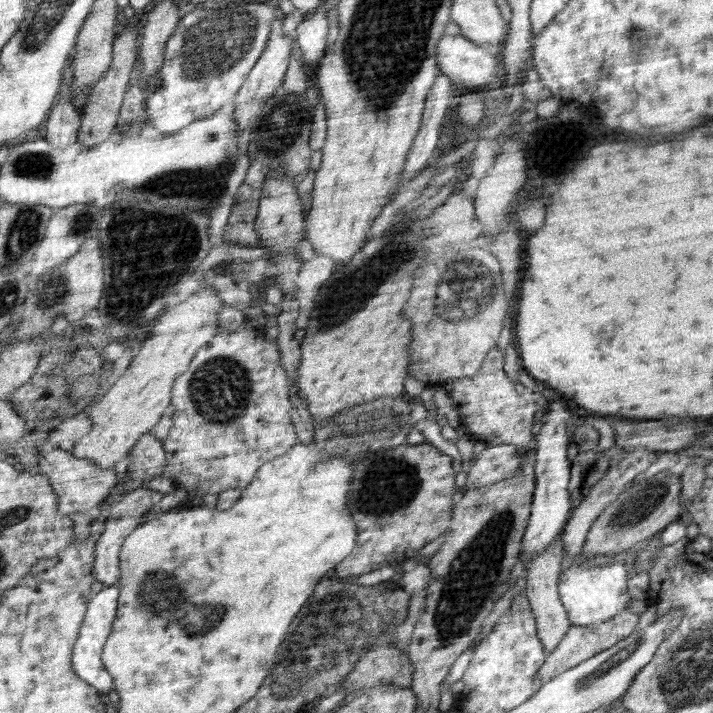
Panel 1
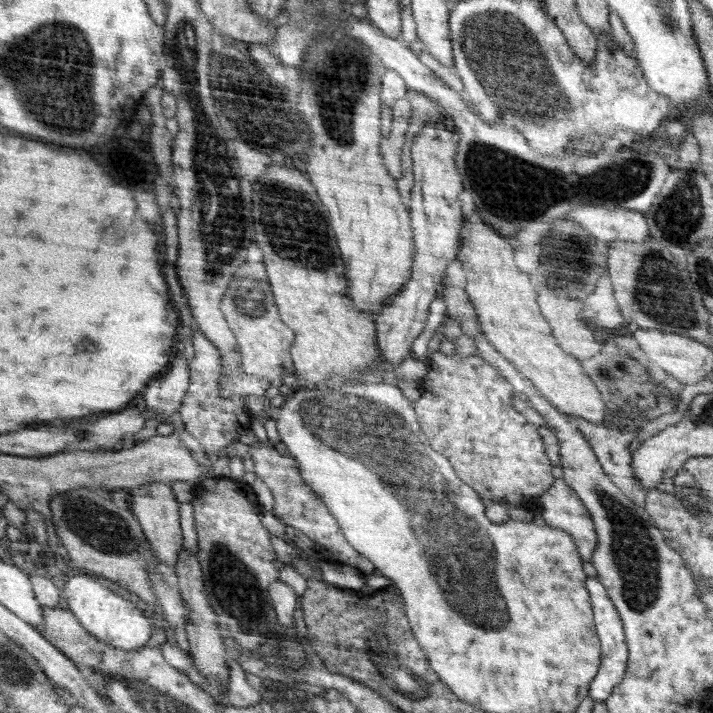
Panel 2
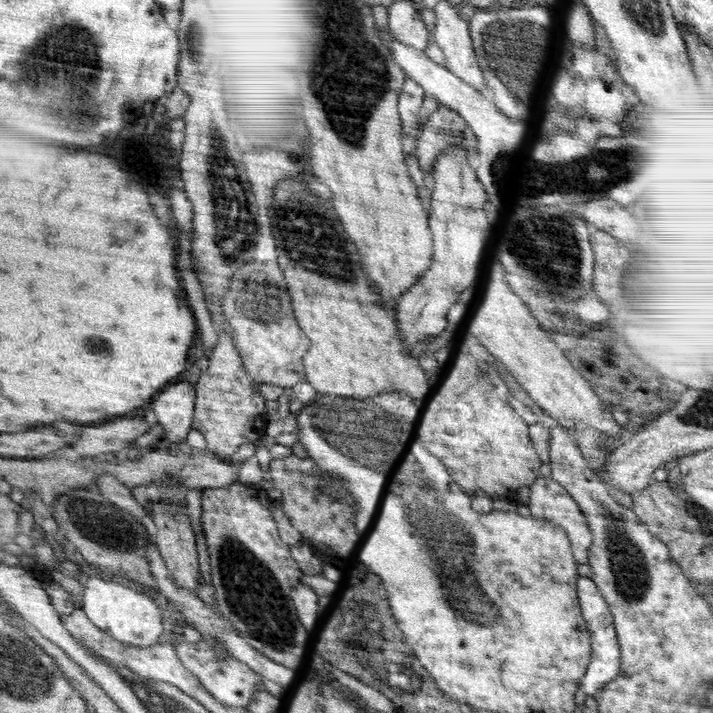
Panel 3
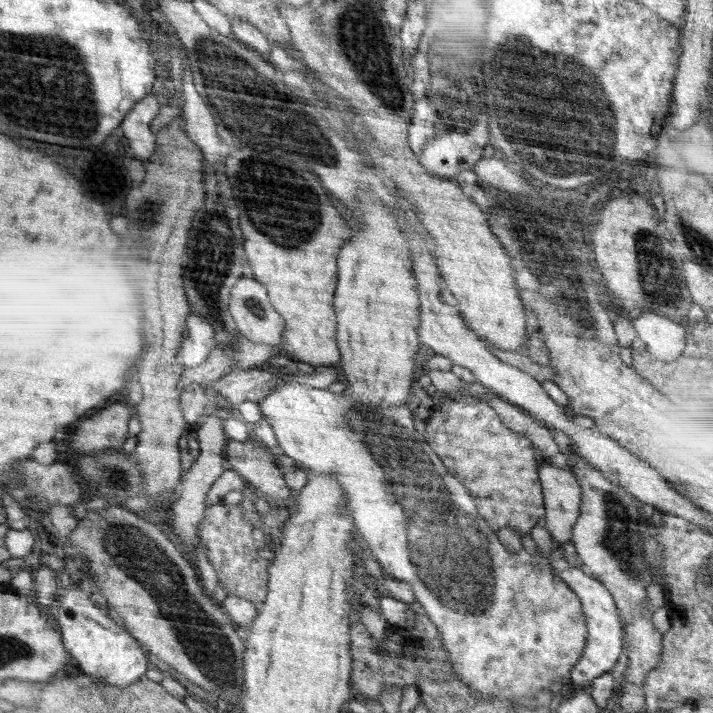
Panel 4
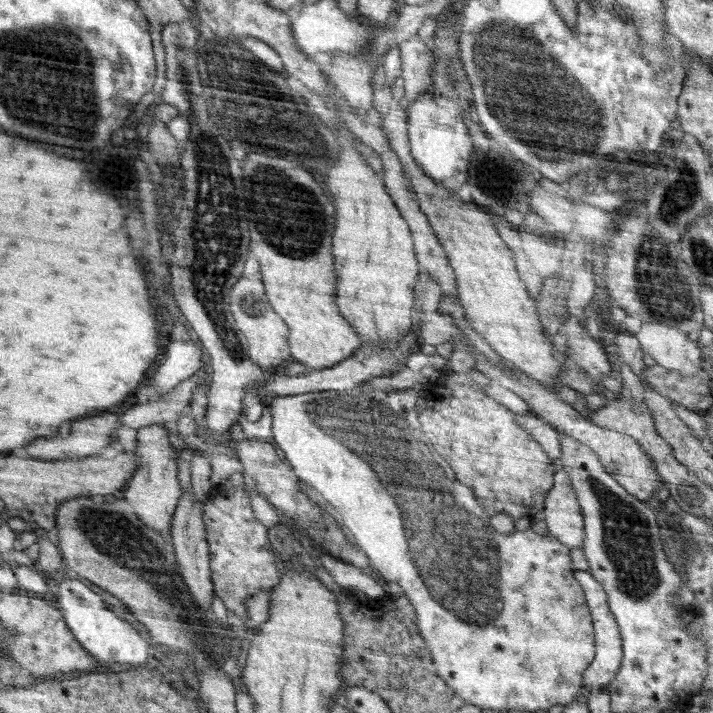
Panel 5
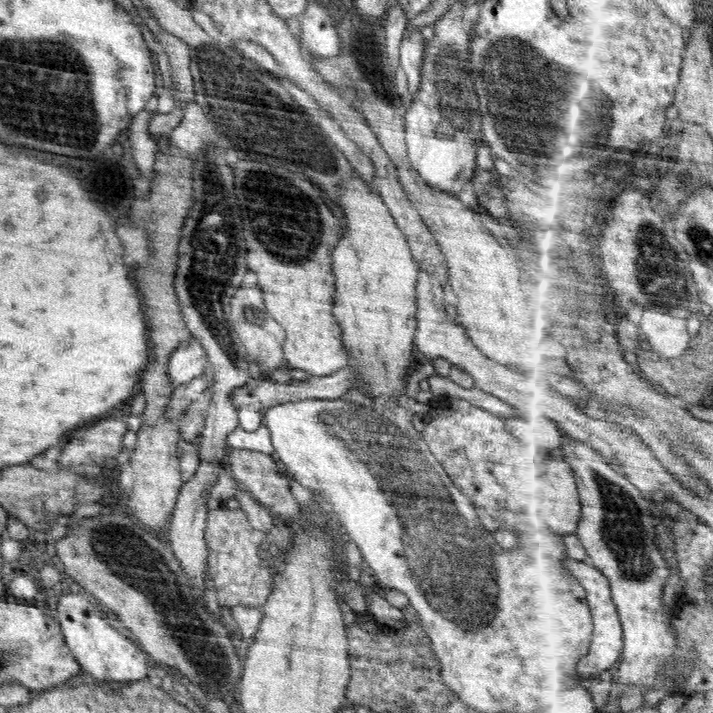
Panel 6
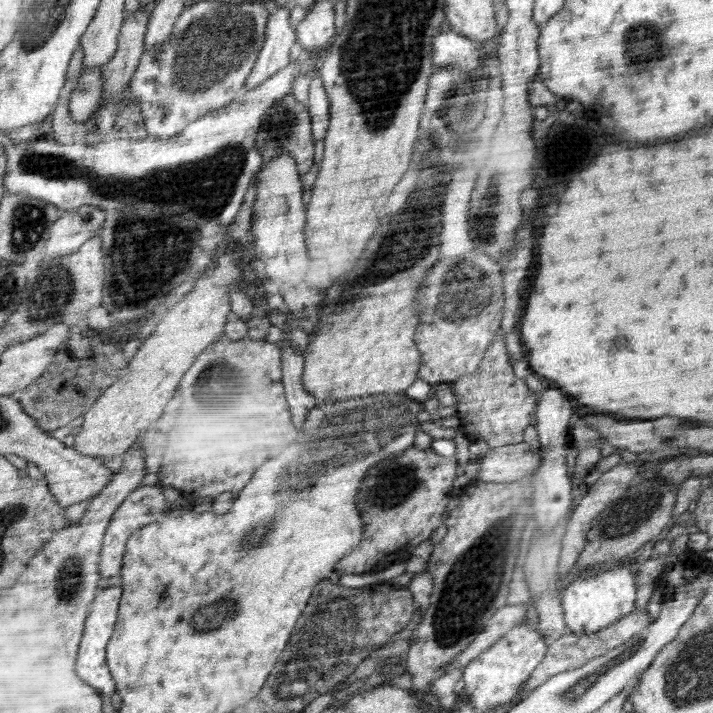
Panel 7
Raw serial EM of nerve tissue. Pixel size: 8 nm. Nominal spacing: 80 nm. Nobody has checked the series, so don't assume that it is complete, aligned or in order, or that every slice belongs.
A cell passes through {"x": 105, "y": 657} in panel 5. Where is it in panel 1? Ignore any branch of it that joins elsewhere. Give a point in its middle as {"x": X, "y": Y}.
{"x": 592, "y": 593}

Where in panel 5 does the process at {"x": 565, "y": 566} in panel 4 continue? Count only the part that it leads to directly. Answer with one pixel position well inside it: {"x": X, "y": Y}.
{"x": 609, "y": 642}

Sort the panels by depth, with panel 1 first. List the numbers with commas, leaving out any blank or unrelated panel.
1, 7, 3, 2, 5, 6, 4

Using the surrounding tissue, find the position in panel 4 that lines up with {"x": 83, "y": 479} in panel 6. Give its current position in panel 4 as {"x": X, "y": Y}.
{"x": 84, "y": 470}

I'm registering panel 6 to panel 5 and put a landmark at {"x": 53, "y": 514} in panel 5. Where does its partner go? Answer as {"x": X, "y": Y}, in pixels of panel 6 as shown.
{"x": 52, "y": 523}

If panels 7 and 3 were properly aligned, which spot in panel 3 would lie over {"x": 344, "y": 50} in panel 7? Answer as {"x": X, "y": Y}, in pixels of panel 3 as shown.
{"x": 383, "y": 56}

